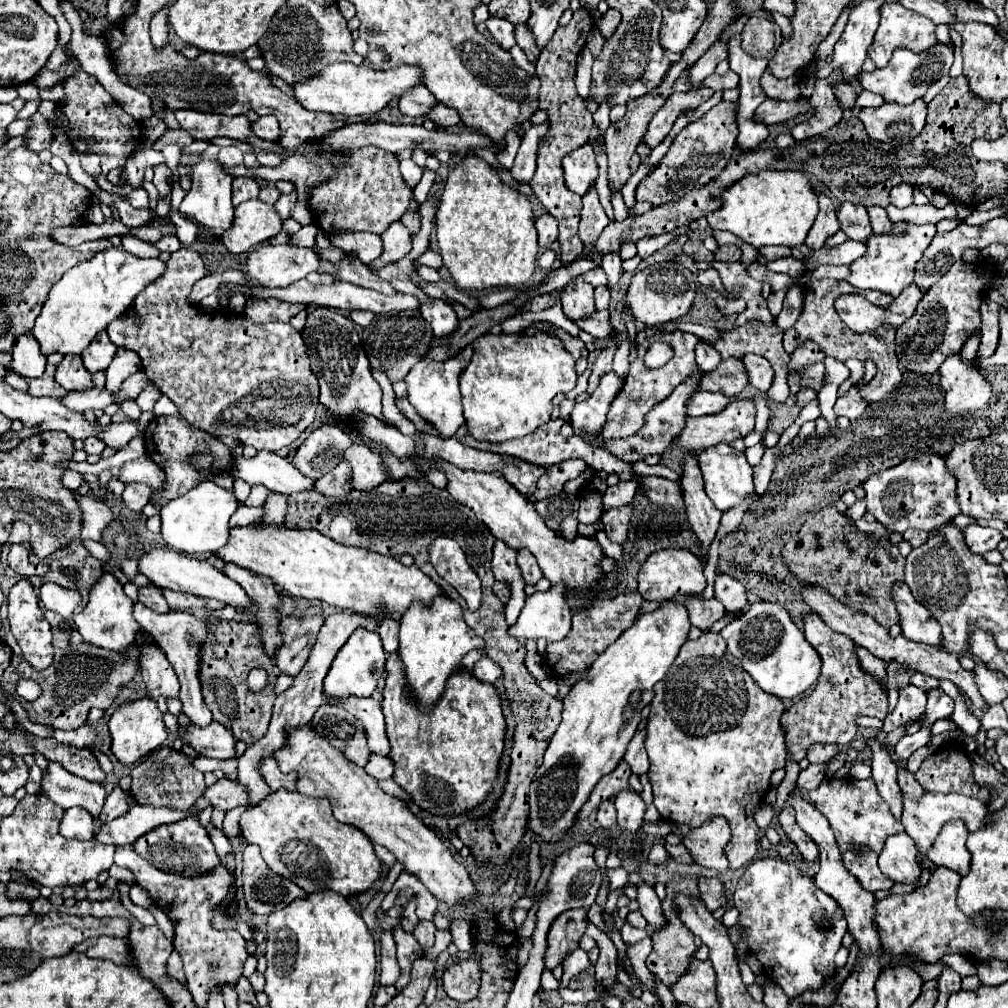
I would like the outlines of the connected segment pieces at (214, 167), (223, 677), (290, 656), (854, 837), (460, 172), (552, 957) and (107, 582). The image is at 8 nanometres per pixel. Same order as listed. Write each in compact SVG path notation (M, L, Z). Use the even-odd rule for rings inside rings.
M199 161L193 167L193 187L183 199L179 207L181 215L189 215L193 221L207 227L217 239L231 227L233 223L233 205L231 205L231 179L223 173L223 169L217 163L211 161Z
M209 619L207 623L209 635L201 649L201 685L203 685L203 699L213 713L213 719L219 721L225 729L229 729L237 741L245 741L253 745L259 741L271 719L271 707L275 701L275 665L265 655L261 647L261 639L257 639L257 625L255 623L235 623L235 621L221 621ZM251 669L265 669L267 671L267 685L253 693L249 691L247 677Z
M283 617L281 633L285 635L285 647L277 651L277 667L281 673L295 677L307 663L309 651L315 645L323 617Z
M827 777L815 791L809 791L809 799L815 805L815 809L819 809L829 821L841 851L845 851L845 847L869 847L879 853L889 835L903 831L901 823L889 811L889 805L881 799L871 777L869 779Z
M467 155L451 169L435 219L443 263L459 289L521 289L531 279L539 251L533 205L525 195L505 185L481 157Z
M573 909L561 913L551 929L549 929L549 947L545 953L547 969L553 969L565 961L569 953L579 947L579 939L587 929L587 911L589 909Z
M105 573L95 583L95 587L89 593L89 603L73 619L75 619L75 625L81 633L81 637L87 643L115 651L115 653L125 653L127 647L135 641L137 631L141 629L139 623L133 619L133 601L123 593L123 587L117 583L117 579L111 573Z

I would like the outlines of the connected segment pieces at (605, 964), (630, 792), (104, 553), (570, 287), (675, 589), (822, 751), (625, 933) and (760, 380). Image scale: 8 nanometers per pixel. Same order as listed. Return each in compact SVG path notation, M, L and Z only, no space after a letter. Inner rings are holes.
M589 923L589 931L597 945L599 945L599 957L595 965L595 981L603 987L611 987L617 983L617 949L607 933L599 931L593 923Z
M627 787L625 791L619 791L615 797L615 807L617 807L619 827L629 833L637 833L645 813L645 803L641 799L641 793L631 787Z
M85 540L83 541L83 544L85 545L86 549L91 553L91 555L93 555L93 557L103 563L103 565L106 565L109 562L110 553L101 543L91 540Z
M575 277L563 287L561 301L563 301L563 311L569 319L573 321L583 319L585 315L591 315L595 311L593 285L587 283L583 277Z
M661 549L651 553L641 565L637 581L639 593L647 601L667 601L673 599L675 595L699 595L707 585L701 561L687 549Z
M813 743L807 751L807 759L809 763L827 763L831 761L835 755L839 753L839 747L837 745L831 745L831 743Z
M625 923L623 929L621 929L621 937L623 937L625 943L633 945L633 943L641 941L643 937L647 937L647 931L643 931L643 929L635 929L635 927L631 927L629 923Z
M745 355L745 367L749 367L749 383L765 393L773 383L773 367L769 367L769 361L759 355Z

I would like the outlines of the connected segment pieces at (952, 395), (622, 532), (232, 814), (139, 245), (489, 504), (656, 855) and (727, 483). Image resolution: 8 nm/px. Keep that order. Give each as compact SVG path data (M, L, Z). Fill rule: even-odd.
M951 355L939 367L939 375L945 389L945 413L965 415L989 403L991 385L985 381L975 361L963 363L959 355Z
M631 507L613 509L613 511L607 511L607 513L601 515L601 521L605 525L605 533L613 543L617 543L617 545L625 543L627 529L629 529L629 523L631 523L631 515L633 515Z
M237 807L237 811L227 811L225 821L223 821L223 831L225 831L225 835L227 835L227 839L231 841L233 847L239 847L241 841L243 841L241 835L239 835L239 817L245 809L247 807Z
M125 235L121 237L121 243L123 243L123 249L129 251L129 253L139 258L155 258L160 255L159 249L155 245L149 245L133 235Z
M441 459L437 461L437 469L441 469L447 475L447 481L449 481L447 491L451 493L451 497L457 503L469 507L477 515L477 519L487 525L487 529L491 531L491 535L495 539L507 543L513 549L527 547L537 557L537 563L539 563L543 575L553 585L563 583L569 589L589 587L603 575L603 571L597 567L597 561L603 555L599 543L589 537L577 537L575 541L567 541L567 539L561 539L559 535L555 535L545 525L545 521L537 515L535 505L529 499L525 499L523 495L519 495L517 489L511 487L501 473L463 471Z
M655 843L655 845L651 845L647 859L649 859L649 863L651 863L651 865L655 865L655 867L665 865L665 863L667 863L667 859L669 859L669 855L667 855L667 851L665 851L663 843Z
M719 443L719 445L709 447L709 449L703 449L699 453L697 465L699 465L701 473L703 473L705 493L709 495L709 499L715 503L715 507L719 511L727 511L729 507L737 505L745 497L751 497L751 493L753 493L753 469L747 463L745 453L733 449L727 443Z

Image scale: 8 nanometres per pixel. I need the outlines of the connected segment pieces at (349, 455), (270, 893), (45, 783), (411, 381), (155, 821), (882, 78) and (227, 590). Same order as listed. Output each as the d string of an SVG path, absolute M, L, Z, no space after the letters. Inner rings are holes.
M351 445L343 453L343 461L353 469L353 487L359 491L371 491L389 479L385 467L381 467L381 457L363 445Z
M247 845L243 853L243 891L247 907L257 915L269 915L295 899L307 897L307 893L293 881L269 871L259 847L253 845Z
M49 761L47 769L43 771L41 793L47 795L53 803L61 805L63 809L77 805L87 809L93 817L99 817L105 803L103 785L75 777L55 761Z
M465 347L465 351L457 355L457 359L445 359L445 361L421 359L421 363L413 365L413 369L405 377L409 403L413 403L413 407L423 419L429 419L429 423L437 427L441 437L453 437L457 429L465 423L461 393L459 393L459 375L461 375L461 369L469 363L471 351L473 351L471 347Z
M133 805L125 815L113 819L111 823L101 825L97 833L97 841L111 843L111 845L125 845L135 843L141 835L153 831L159 825L169 825L183 821L187 817L197 817L201 809L169 809L169 807L151 807L151 805Z
M937 43L935 47L931 47L929 51L921 53L919 59L907 59L907 49L897 49L889 61L887 67L883 69L875 69L871 73L861 73L857 77L857 83L861 89L879 93L885 101L889 103L899 103L899 105L909 105L917 99L921 99L925 95L925 91L939 81L941 77L949 75L949 69L953 65L953 47L941 45Z
M157 547L151 549L149 553L141 555L139 559L139 573L143 573L153 585L161 587L161 589L173 589L173 591L183 591L183 593L193 593L193 595L205 595L205 597L213 597L219 599L231 607L253 607L253 603L249 603L249 597L245 595L245 591L241 591L241 587L237 583L233 583L227 575L223 575L221 571L217 571L215 567L211 567L205 561L197 561L193 557L187 557L183 553L165 549L165 547Z

